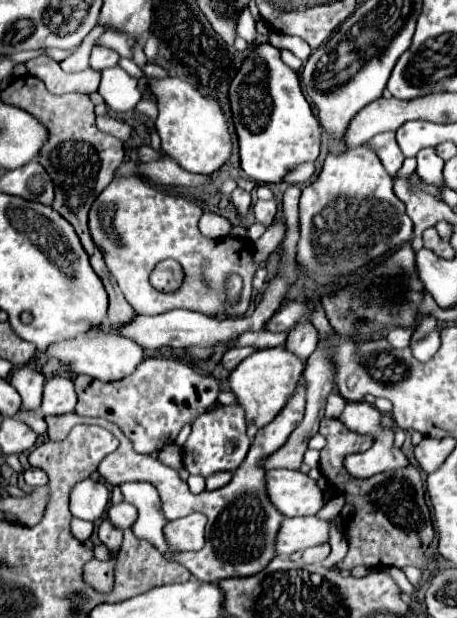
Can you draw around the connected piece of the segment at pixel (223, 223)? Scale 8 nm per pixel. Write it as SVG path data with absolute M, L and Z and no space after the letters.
M206 210L206 212L202 214L200 222L198 222L198 228L200 228L200 232L202 232L204 236L218 240L218 238L224 238L224 236L230 234L232 222L230 222L228 218L224 218L224 216L216 214L216 212Z

